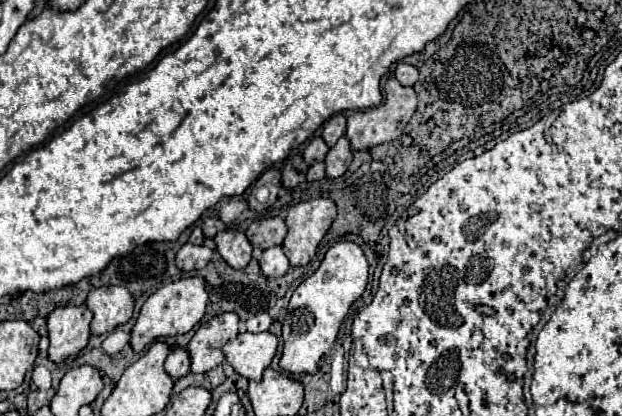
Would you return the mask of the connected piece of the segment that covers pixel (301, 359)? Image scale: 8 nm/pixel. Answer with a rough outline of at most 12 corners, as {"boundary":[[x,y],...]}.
{"boundary":[[331,246],[293,292],[279,366],[315,374],[369,264]]}

